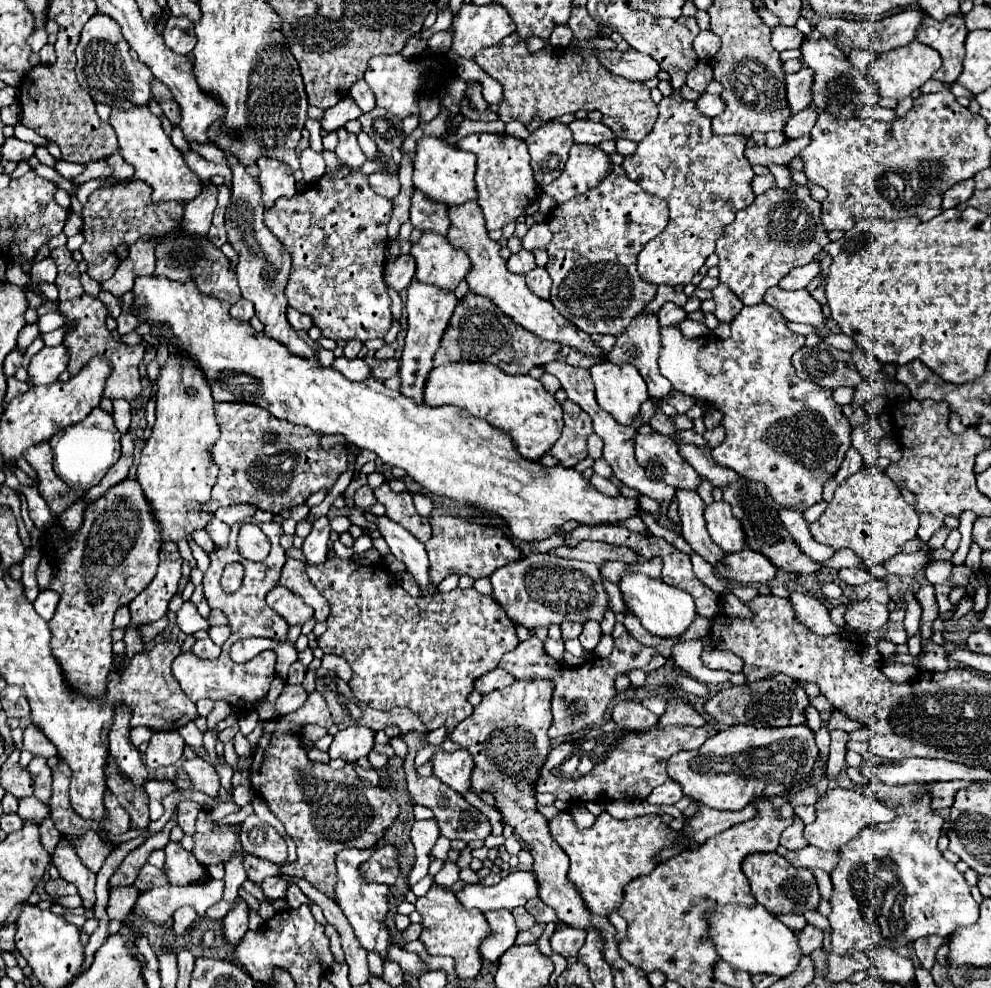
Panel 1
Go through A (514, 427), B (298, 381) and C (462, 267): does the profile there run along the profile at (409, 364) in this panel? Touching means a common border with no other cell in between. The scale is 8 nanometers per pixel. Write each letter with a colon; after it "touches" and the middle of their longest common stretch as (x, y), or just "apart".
A: touches (425, 384)
B: touches (409, 396)
C: touches (434, 286)

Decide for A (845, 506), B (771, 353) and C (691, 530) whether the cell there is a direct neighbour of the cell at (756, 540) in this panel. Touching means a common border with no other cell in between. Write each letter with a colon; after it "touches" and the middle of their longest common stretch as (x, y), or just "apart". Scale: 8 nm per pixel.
A: touches (850, 552)
B: touches (765, 487)
C: apart

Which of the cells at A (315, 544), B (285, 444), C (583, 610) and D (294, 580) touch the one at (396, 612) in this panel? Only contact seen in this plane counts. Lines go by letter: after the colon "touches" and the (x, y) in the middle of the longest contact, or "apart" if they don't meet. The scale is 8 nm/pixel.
A: touches (316, 564)
B: apart
C: touches (504, 610)
D: touches (318, 591)

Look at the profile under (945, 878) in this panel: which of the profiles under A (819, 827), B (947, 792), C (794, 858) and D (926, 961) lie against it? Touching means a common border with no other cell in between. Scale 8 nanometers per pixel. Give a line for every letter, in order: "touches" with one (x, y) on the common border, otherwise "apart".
A: touches (873, 822)
B: touches (930, 801)
C: touches (837, 861)
D: touches (930, 935)

